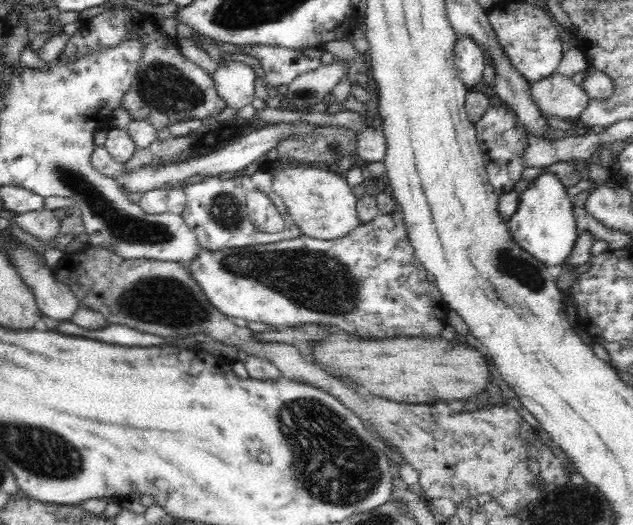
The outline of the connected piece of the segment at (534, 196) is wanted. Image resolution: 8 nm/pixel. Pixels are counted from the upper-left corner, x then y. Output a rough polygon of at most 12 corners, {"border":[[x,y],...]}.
{"border":[[556,174],[521,193],[507,221],[518,247],[566,265],[579,236]]}

